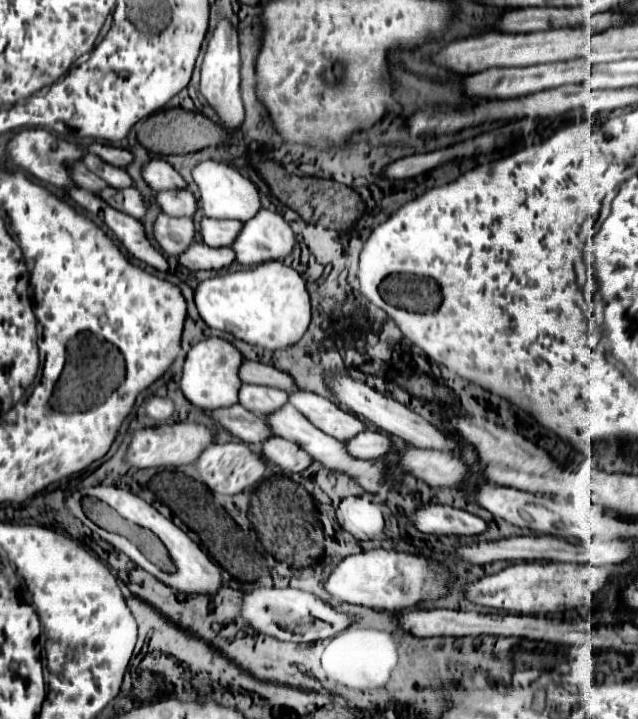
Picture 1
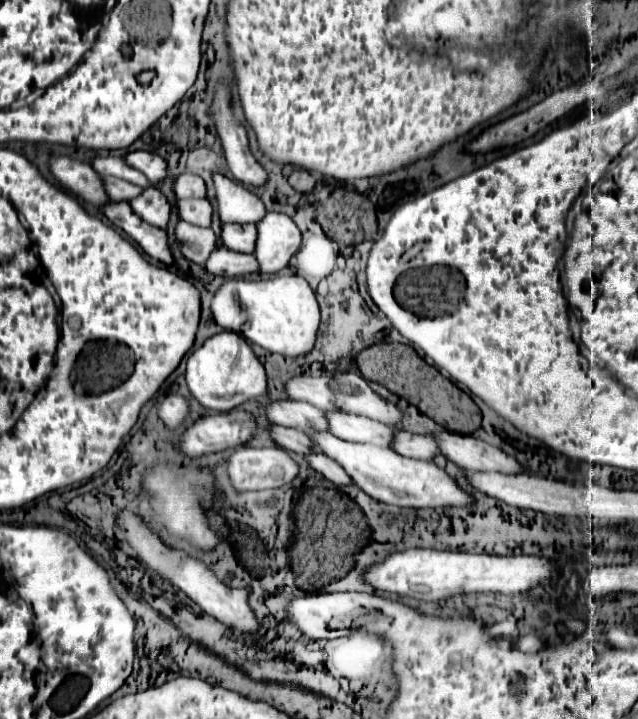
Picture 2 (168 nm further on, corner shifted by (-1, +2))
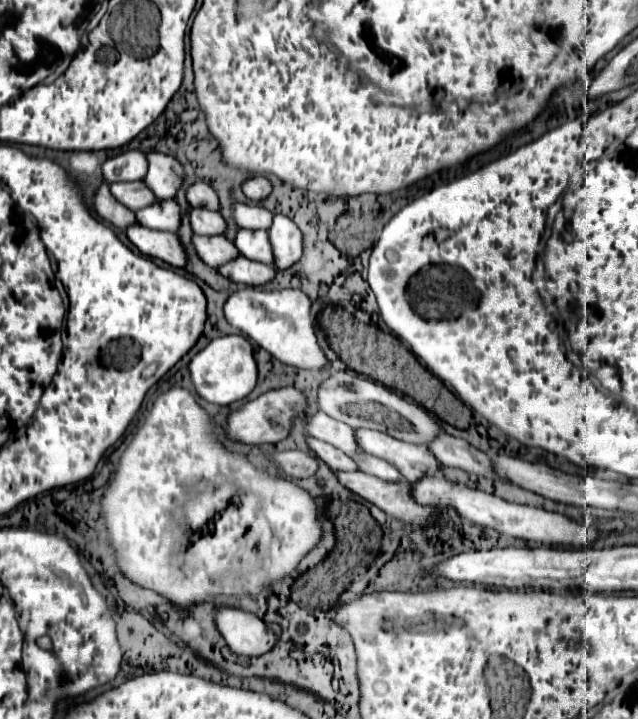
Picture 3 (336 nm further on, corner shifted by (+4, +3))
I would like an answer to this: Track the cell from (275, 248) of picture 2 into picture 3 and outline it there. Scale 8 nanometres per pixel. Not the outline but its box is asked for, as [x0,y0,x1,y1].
[268,215,302,271]

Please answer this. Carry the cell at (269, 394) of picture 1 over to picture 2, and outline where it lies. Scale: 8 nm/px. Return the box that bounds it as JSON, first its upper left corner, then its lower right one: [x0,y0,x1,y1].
[265,400,329,434]

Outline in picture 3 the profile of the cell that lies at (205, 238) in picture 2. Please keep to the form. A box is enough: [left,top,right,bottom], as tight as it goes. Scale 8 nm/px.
[192,235,238,267]

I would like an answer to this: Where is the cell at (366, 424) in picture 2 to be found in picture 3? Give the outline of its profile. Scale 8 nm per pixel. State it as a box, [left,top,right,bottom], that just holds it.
[356,429,438,483]

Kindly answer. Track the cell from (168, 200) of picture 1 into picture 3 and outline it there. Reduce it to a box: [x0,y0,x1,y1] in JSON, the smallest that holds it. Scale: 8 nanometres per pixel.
[190,209,226,235]

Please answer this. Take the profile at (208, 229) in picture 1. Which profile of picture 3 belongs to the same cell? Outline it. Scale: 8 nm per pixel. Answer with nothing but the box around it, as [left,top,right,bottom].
[234,229,272,265]

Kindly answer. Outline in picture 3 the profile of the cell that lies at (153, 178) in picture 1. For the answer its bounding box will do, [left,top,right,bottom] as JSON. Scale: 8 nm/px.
[186,181,220,211]

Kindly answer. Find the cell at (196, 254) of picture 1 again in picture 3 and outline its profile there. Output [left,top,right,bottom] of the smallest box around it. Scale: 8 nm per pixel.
[218,255,276,287]

